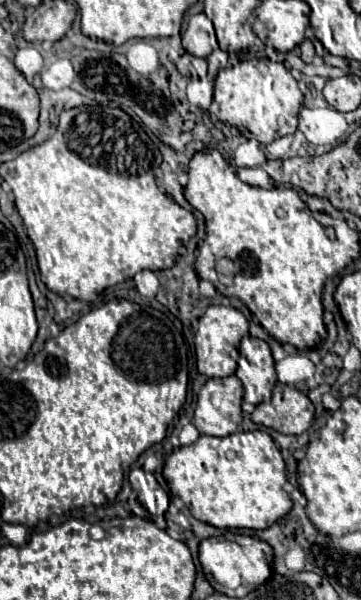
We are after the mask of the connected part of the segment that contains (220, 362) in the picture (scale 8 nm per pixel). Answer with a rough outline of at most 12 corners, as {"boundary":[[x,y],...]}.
{"boundary":[[208,307],[194,337],[198,371],[236,371],[248,321],[238,309]]}

